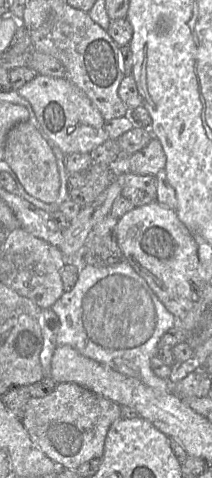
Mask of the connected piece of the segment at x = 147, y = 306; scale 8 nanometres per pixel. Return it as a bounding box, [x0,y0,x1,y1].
[51,261,176,392]

